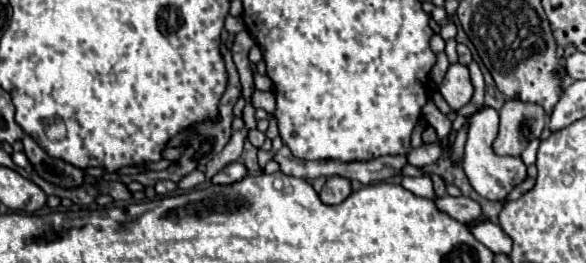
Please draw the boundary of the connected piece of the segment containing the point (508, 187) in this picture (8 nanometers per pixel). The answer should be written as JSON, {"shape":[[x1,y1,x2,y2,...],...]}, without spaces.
{"shape":[[490,107,480,109,470,119,470,131,468,131,462,167,464,167,464,173,470,181,470,185,474,187,474,191,478,195,482,195,488,201,504,203,508,199,508,195,512,193,512,189,528,179,528,173,526,173,526,165,520,157,500,157,494,153,492,143,494,143,496,135,498,135,498,113]]}

